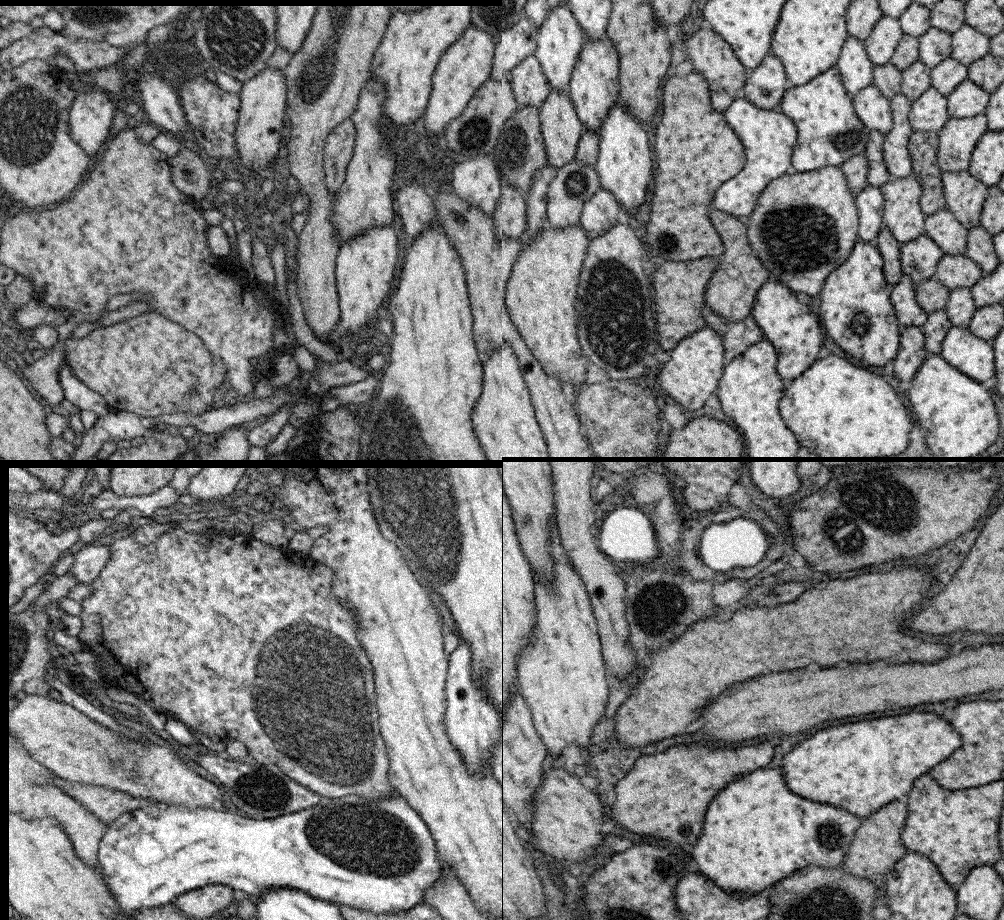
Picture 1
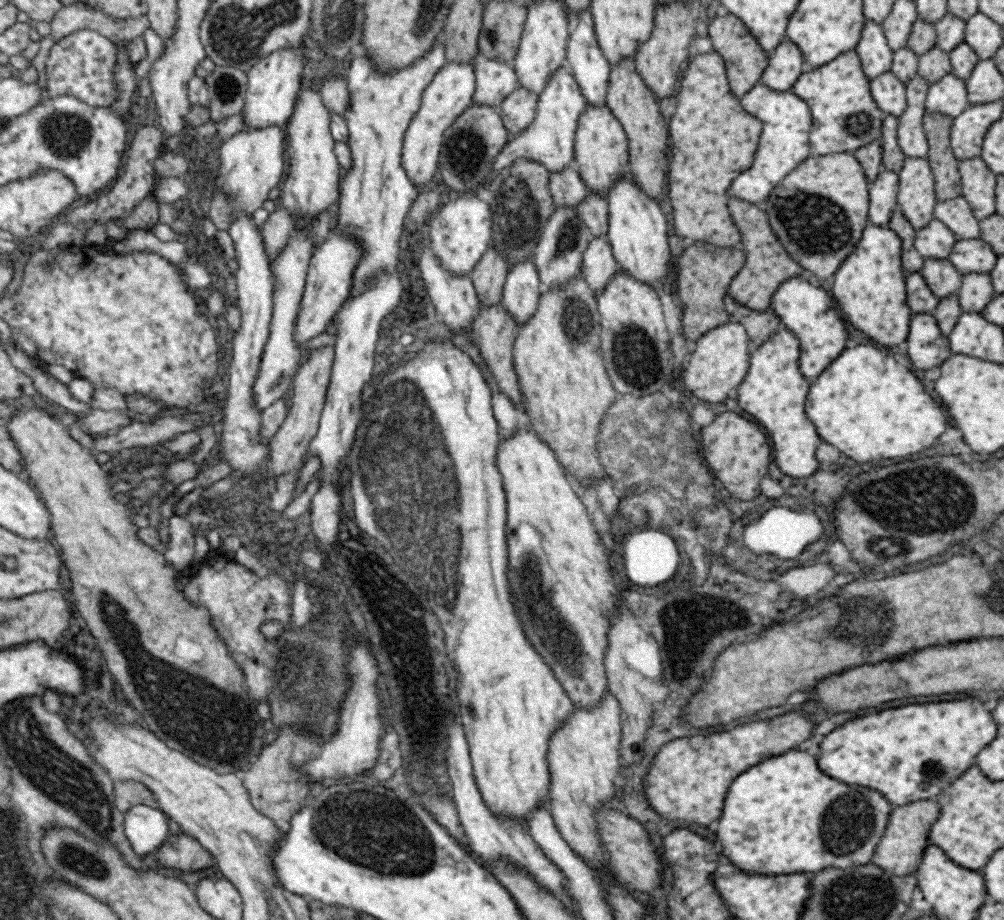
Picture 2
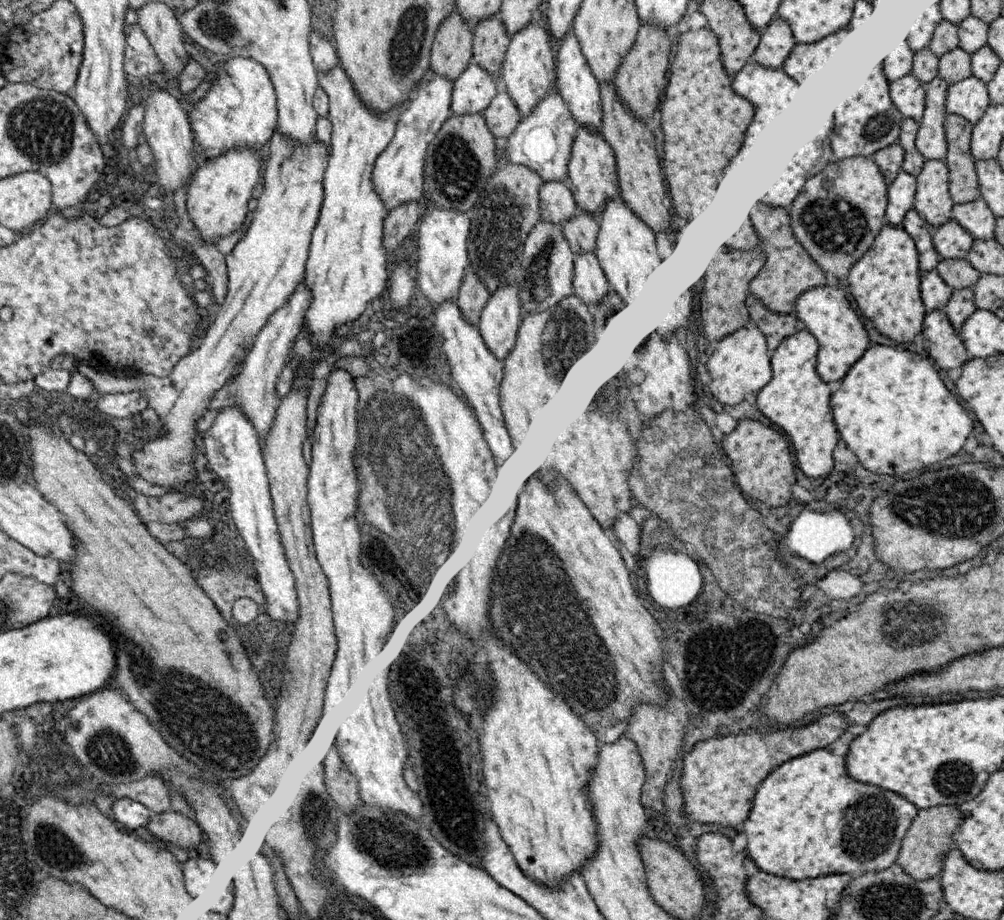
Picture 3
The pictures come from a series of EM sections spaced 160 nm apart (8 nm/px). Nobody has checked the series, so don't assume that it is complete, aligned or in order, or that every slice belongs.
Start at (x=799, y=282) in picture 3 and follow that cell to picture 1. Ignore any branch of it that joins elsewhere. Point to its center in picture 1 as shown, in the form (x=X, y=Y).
(x=730, y=293)

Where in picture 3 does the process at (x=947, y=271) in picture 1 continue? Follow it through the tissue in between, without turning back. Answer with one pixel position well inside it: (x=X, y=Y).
(x=988, y=256)

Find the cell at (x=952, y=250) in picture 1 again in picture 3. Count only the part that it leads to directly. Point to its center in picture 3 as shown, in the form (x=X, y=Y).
(x=975, y=218)

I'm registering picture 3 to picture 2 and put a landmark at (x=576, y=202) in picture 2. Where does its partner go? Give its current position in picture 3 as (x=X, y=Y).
(x=562, y=191)

